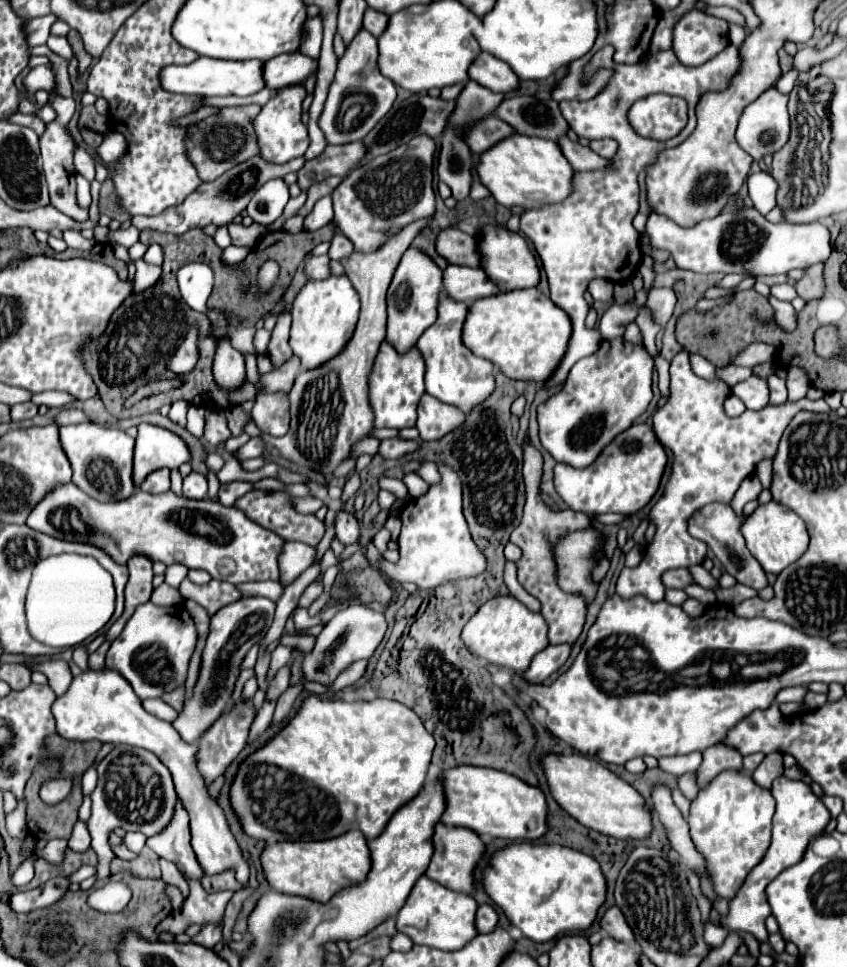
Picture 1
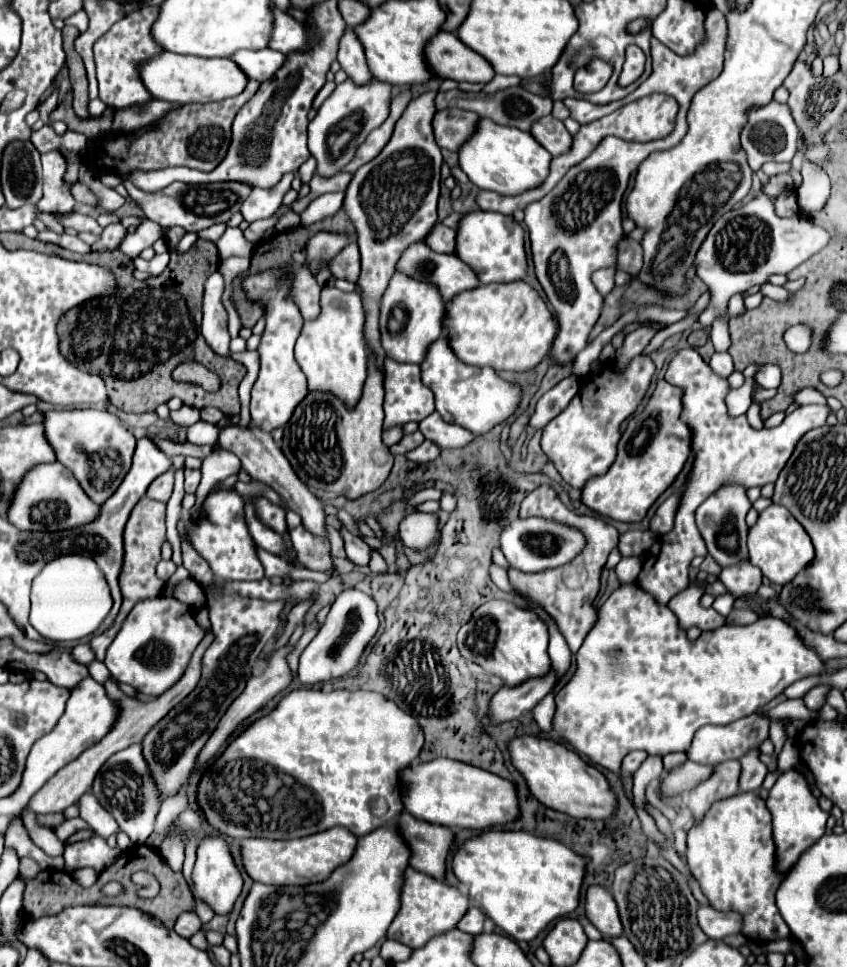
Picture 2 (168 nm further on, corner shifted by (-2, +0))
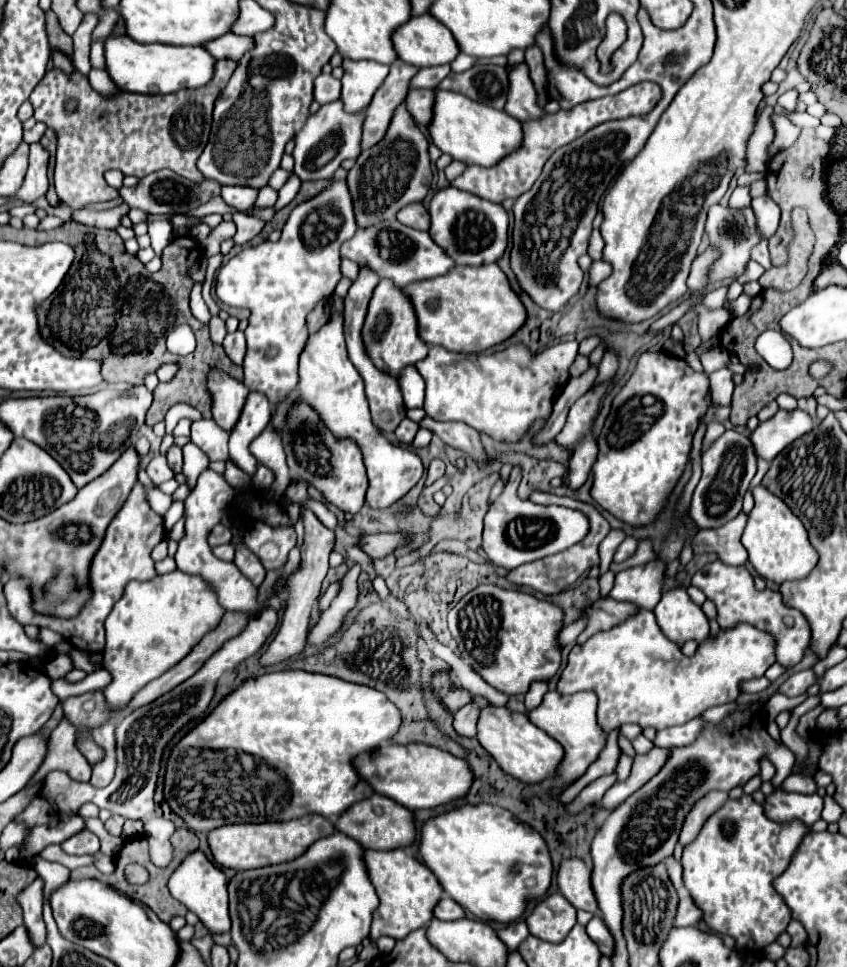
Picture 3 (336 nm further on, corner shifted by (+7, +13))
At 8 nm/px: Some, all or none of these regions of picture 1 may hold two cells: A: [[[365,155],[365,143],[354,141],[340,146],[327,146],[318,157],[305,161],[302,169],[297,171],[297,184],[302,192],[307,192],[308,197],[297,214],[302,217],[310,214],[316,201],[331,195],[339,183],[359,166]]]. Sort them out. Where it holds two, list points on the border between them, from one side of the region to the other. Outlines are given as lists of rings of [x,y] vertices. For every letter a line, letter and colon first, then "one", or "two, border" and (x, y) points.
A: two, border (342, 179), (335, 175), (328, 176), (315, 182), (307, 191)

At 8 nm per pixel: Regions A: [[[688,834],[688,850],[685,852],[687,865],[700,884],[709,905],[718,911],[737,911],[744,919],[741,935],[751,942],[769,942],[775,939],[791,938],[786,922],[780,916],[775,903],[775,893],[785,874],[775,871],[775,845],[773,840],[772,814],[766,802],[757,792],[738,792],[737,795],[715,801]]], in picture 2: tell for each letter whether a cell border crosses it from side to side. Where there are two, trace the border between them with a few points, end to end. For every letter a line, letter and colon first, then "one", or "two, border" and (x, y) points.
A: one

